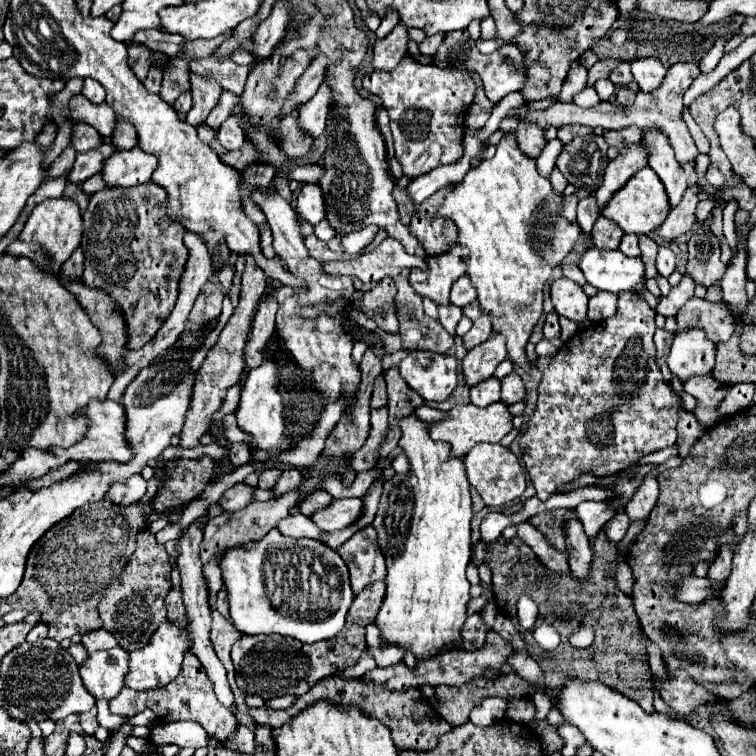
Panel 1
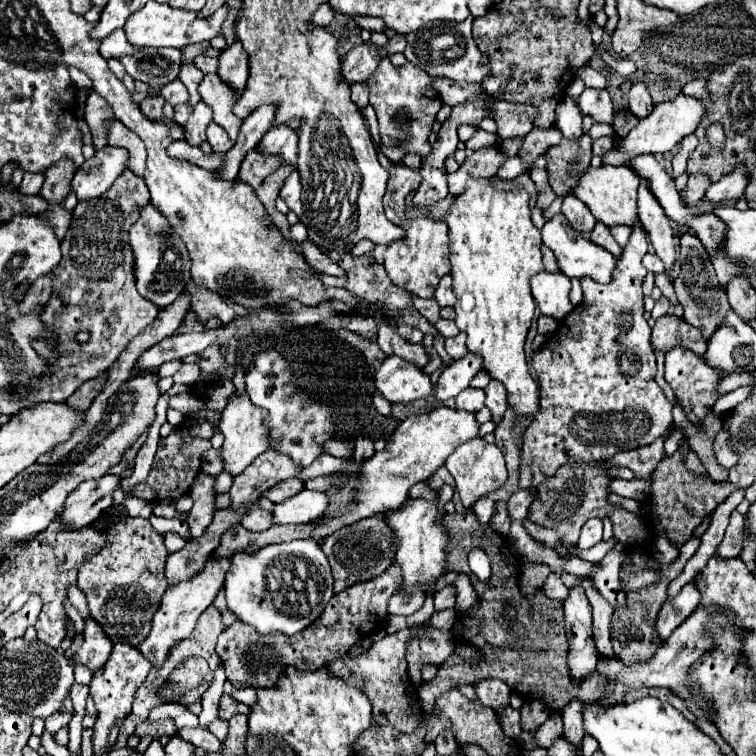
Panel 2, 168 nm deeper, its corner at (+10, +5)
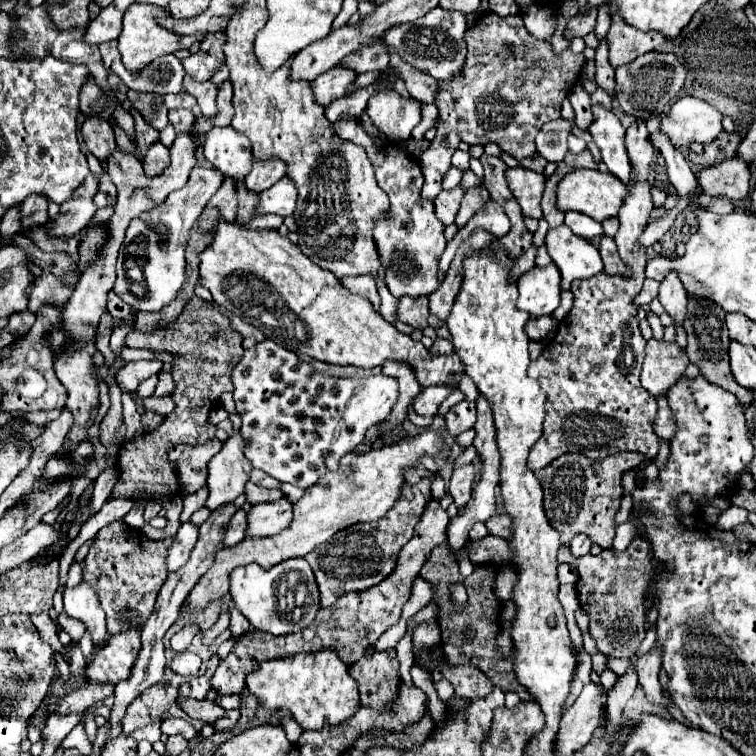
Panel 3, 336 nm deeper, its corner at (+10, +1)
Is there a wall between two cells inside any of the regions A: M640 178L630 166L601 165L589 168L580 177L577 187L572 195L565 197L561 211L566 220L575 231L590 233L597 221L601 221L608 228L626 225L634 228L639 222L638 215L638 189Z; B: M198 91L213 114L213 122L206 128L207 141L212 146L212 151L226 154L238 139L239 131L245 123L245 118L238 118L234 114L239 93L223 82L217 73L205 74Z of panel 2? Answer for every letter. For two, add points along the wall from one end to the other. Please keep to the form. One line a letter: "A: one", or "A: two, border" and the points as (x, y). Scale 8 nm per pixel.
A: two, border (573, 194), (585, 204), (597, 220)
B: two, border (213, 122), (215, 121), (220, 125), (233, 142)

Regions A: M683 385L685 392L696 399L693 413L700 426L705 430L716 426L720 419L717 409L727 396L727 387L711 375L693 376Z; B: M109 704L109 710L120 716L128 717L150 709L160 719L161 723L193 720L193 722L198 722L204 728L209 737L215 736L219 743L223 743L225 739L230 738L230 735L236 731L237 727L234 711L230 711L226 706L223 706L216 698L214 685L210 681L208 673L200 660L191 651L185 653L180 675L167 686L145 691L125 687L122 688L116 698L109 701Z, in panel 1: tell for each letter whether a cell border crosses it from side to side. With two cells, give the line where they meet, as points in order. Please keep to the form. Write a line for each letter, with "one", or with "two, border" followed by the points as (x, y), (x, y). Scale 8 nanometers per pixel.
A: one
B: one

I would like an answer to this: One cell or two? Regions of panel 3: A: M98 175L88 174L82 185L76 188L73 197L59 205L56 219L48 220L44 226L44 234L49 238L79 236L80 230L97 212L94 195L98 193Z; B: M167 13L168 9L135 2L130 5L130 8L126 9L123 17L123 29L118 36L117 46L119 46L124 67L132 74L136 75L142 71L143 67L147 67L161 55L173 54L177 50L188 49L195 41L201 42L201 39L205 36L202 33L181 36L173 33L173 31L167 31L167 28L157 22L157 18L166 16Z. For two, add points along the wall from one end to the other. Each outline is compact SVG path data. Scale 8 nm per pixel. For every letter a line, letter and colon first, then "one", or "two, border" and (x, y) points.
A: one
B: one

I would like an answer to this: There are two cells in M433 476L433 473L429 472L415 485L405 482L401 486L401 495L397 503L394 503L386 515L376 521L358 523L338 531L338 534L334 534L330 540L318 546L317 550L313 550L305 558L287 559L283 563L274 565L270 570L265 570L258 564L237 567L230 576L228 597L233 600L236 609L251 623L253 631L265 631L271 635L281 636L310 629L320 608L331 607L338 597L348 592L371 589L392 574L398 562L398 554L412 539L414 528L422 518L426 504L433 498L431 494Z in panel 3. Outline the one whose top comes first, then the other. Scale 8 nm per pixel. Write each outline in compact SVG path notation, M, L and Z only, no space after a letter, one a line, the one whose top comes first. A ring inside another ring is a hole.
M429 472L418 483L401 486L397 503L386 515L373 522L362 522L346 527L330 540L317 547L305 558L314 572L318 584L320 607L331 607L336 599L348 592L361 592L378 585L390 576L396 568L398 554L402 547L412 539L414 528L422 518L426 504L432 500L431 486L433 473Z
M306 558L287 559L270 570L265 570L258 564L237 567L230 576L228 597L251 623L253 631L265 631L276 636L310 629L321 608L318 584Z

